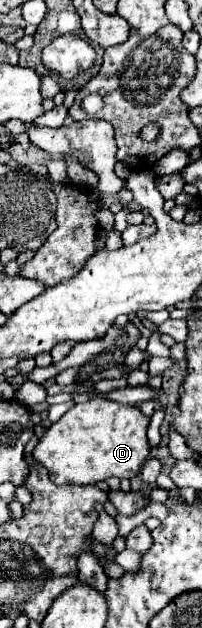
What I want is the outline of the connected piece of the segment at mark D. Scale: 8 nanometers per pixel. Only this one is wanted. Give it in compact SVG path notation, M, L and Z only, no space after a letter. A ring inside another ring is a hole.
M95 397L87 403L77 403L73 405L57 423L53 423L45 437L35 445L33 457L49 471L49 479L57 485L89 485L97 481L105 481L109 477L135 477L139 475L143 463L149 457L149 441L147 441L147 427L149 427L149 417L139 411L135 405L123 405L117 401L109 401L105 397Z

